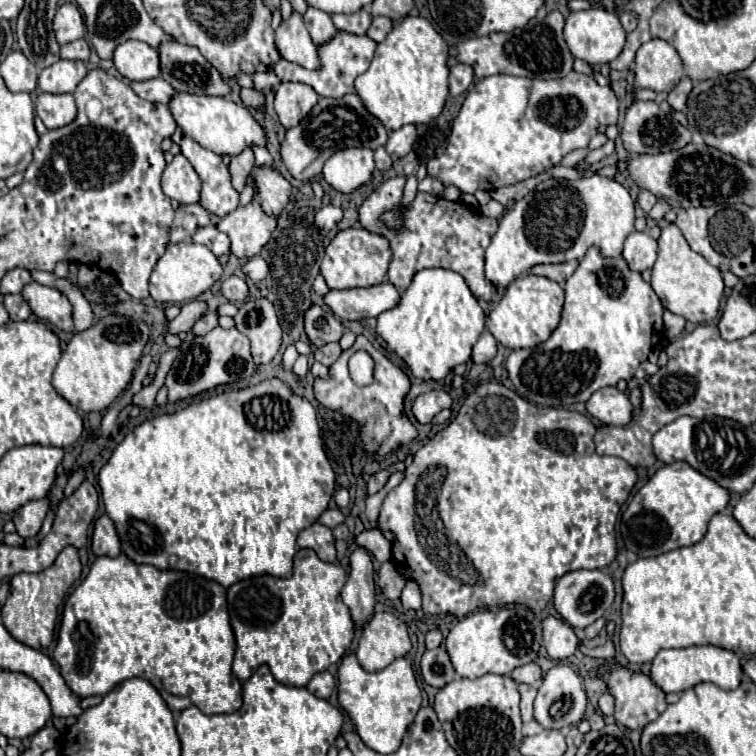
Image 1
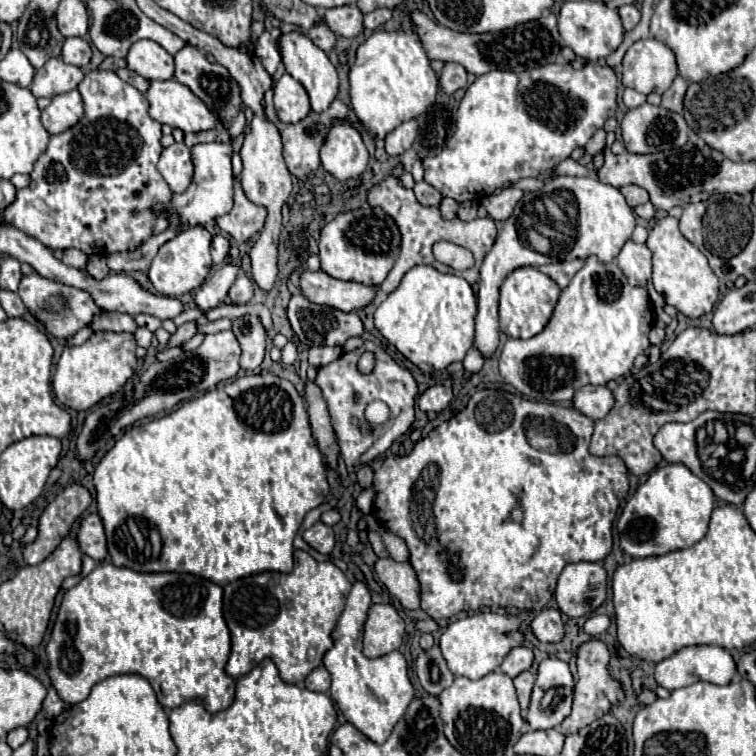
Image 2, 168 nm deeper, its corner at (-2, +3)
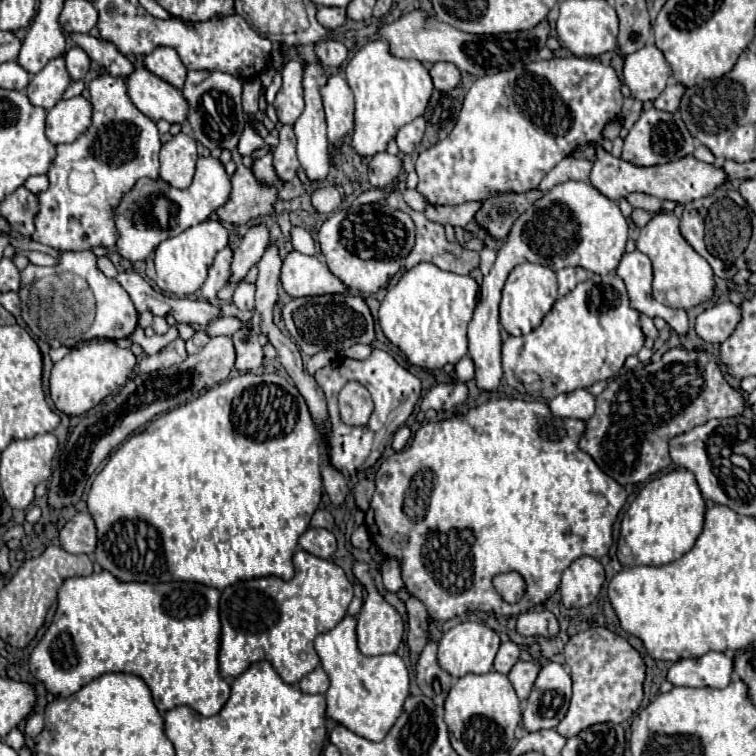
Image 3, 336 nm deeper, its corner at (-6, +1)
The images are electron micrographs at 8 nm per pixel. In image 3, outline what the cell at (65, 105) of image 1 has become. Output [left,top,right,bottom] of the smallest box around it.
[46,97,92,143]

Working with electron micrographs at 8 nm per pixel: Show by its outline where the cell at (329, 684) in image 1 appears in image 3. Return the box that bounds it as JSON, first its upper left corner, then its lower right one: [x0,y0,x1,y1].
[300,665,330,695]

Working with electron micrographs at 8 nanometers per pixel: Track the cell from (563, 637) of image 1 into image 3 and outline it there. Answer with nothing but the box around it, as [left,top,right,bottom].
[516,611,558,637]

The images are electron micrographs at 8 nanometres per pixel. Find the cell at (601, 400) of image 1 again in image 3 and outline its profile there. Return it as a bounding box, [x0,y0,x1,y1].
[548,389,596,421]

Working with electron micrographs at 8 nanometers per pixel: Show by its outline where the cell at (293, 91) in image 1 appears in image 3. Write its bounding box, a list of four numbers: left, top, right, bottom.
[274,61,304,125]

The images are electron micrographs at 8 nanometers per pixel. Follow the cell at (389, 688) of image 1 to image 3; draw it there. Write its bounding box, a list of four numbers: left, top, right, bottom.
[314,615,410,739]

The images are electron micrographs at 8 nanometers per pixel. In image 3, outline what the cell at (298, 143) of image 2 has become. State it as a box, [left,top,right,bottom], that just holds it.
[274,125,300,181]

